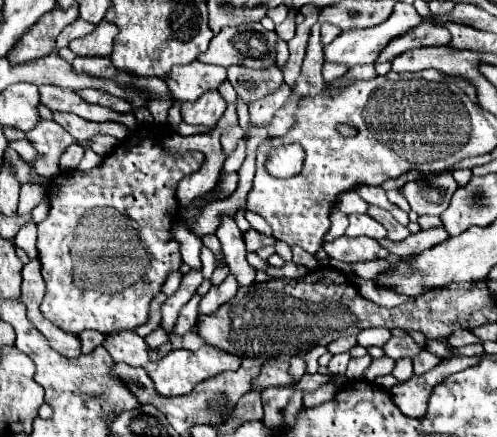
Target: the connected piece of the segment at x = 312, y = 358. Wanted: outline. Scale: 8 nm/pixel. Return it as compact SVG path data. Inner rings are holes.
M314 347L310 353L306 353L306 365L308 365L308 373L316 373L318 371L318 357L322 355L322 353L326 353L326 347Z

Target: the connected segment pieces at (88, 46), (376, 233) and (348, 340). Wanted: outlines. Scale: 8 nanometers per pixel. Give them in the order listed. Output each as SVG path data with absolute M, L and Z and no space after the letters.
M102 21L96 25L94 33L90 33L88 37L82 37L82 39L74 39L68 47L78 57L110 57L116 35L118 35L116 25Z
M348 215L348 219L350 219L350 225L346 229L346 235L350 237L360 237L360 235L366 235L372 239L386 237L386 229L368 215Z
M340 337L340 339L336 339L336 341L332 341L332 343L328 345L328 351L330 351L332 355L336 355L336 353L346 353L346 351L350 351L354 345L356 345L356 337Z

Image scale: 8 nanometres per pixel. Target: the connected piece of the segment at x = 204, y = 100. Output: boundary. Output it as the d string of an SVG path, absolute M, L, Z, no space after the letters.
M208 91L198 101L182 105L182 119L188 125L214 127L222 117L224 109L226 109L226 101L218 95L218 91Z

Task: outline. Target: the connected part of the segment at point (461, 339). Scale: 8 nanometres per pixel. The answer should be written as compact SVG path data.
M459 329L448 337L448 342L453 348L460 348L465 345L481 343L481 341L470 331Z

